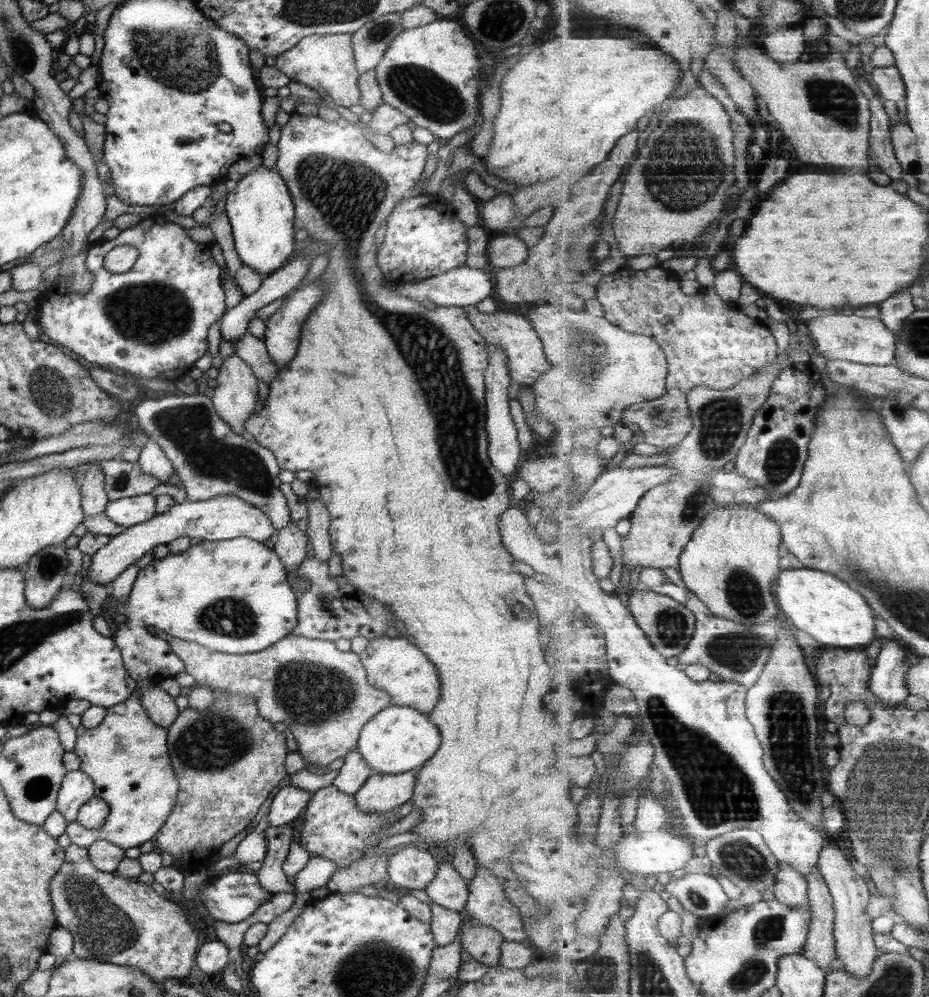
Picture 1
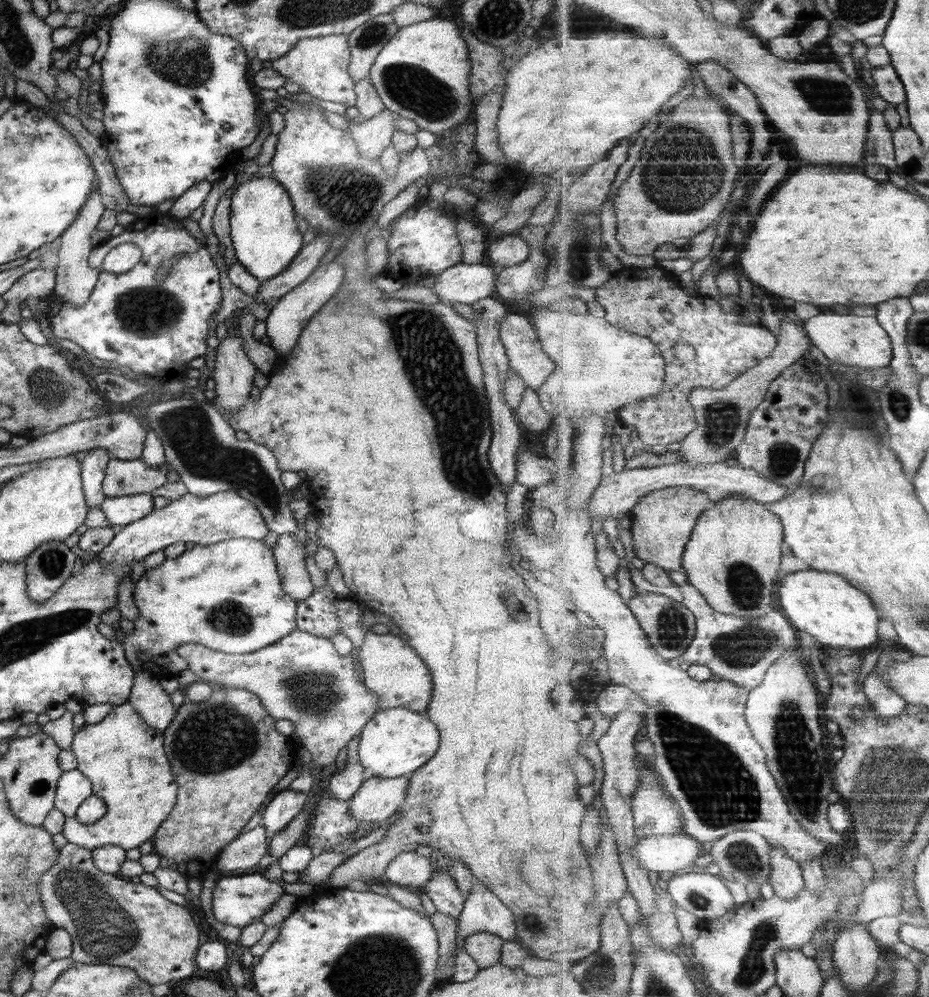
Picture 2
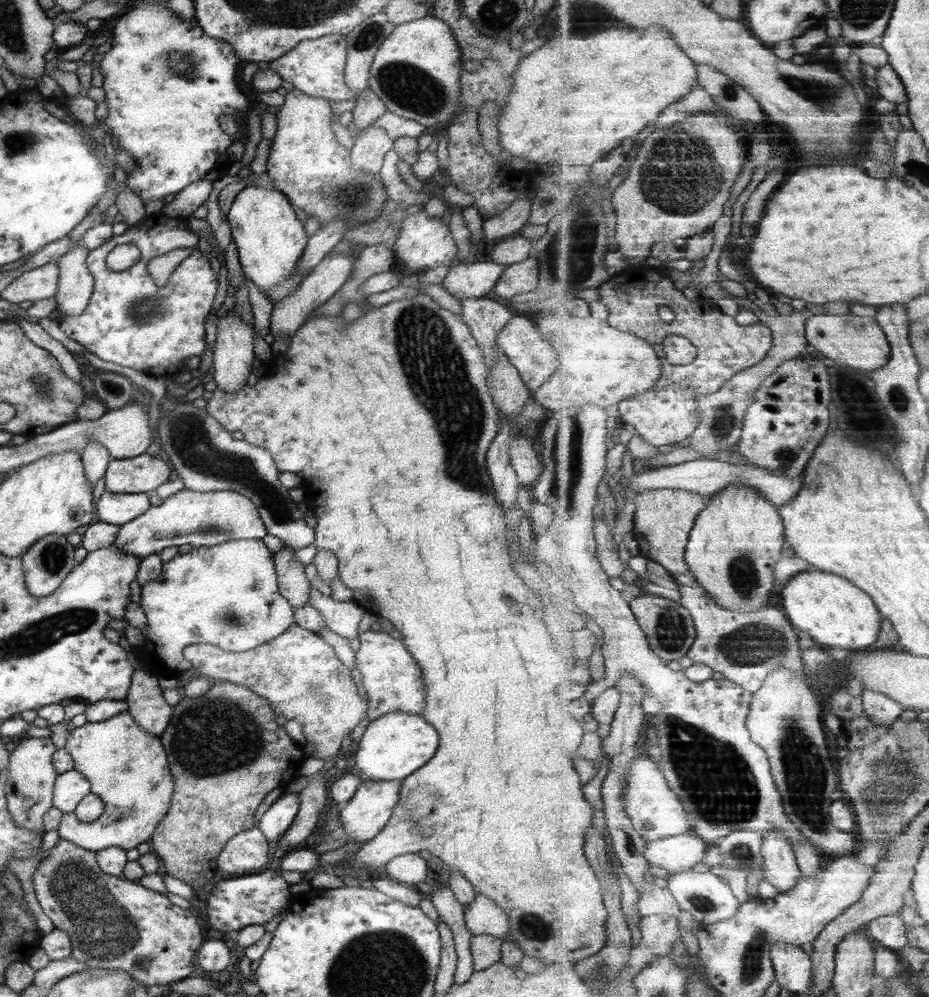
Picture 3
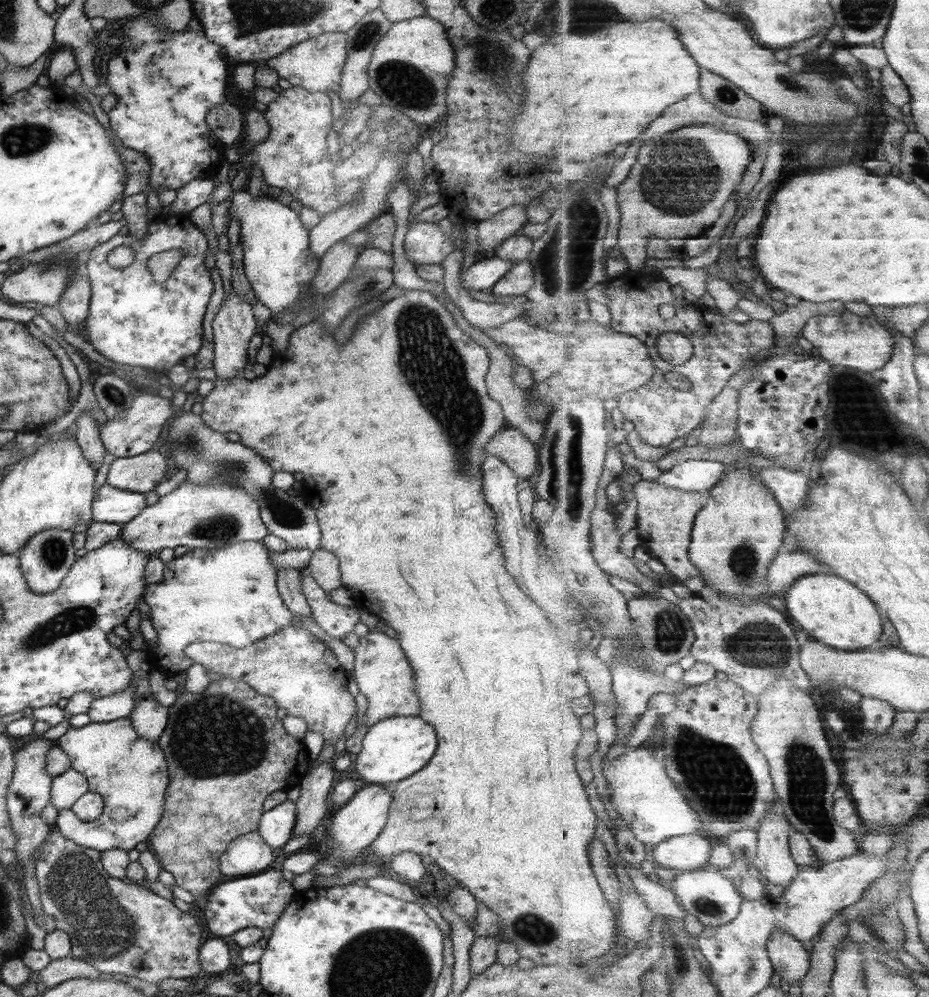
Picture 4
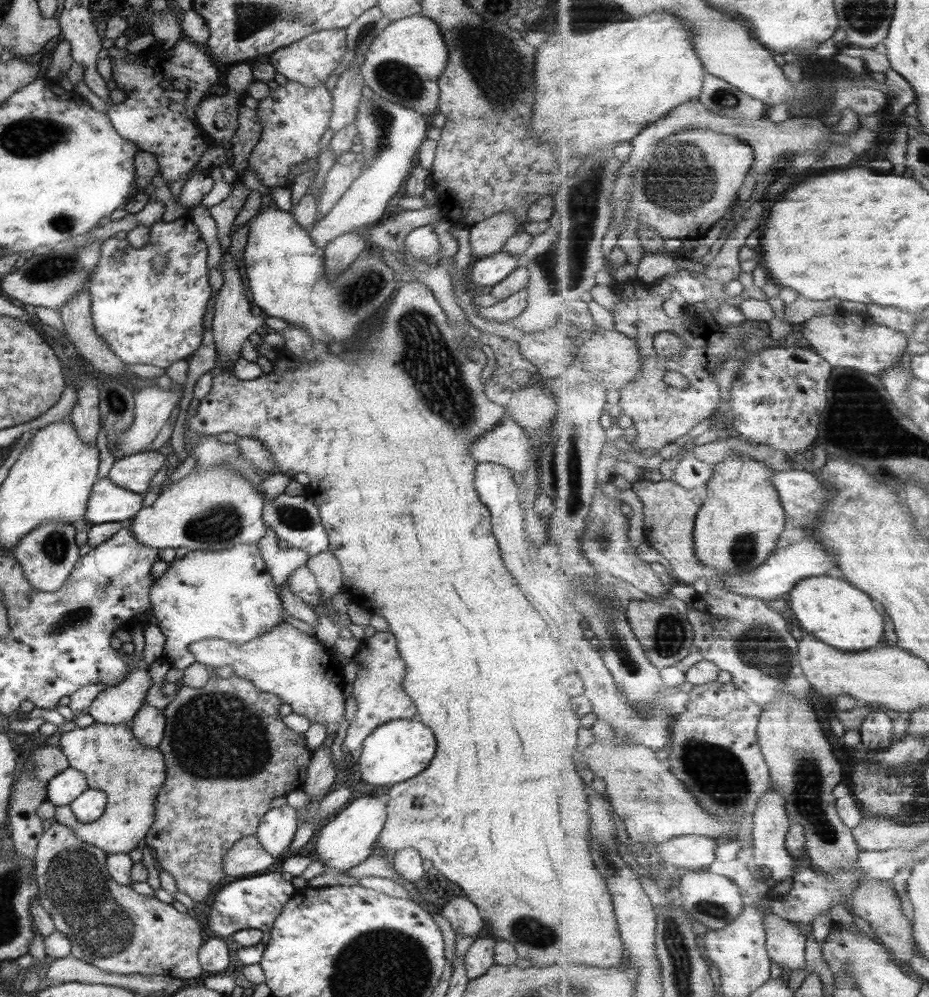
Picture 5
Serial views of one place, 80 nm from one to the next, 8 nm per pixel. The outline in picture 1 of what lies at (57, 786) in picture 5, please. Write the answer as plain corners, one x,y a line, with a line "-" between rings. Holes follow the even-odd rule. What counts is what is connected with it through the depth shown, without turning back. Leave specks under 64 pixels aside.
79,769
67,771
62,778
56,798
55,811
59,812
66,823
76,820
79,808
94,796
92,780

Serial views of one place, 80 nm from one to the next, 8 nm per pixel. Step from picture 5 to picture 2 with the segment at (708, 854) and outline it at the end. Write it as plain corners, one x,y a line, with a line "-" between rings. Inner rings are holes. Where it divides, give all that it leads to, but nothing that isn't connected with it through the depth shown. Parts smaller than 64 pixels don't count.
684,832
641,837
632,853
647,870
674,873
695,868
695,860
701,854
701,842

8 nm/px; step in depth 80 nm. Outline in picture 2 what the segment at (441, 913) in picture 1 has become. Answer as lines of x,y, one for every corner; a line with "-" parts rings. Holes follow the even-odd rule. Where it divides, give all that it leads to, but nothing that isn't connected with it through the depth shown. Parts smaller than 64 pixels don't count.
435,912
429,916
431,926
435,930
438,942
438,962
436,966
436,976
440,981
450,980
455,964
453,953
455,950
456,922
453,918

